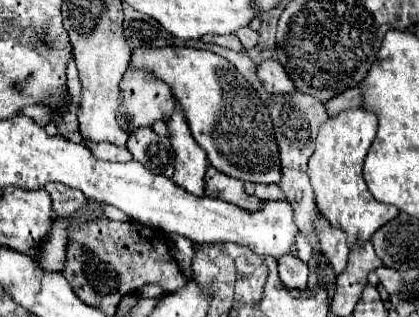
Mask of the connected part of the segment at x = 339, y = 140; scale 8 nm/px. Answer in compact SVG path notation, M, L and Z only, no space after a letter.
M351 109L327 119L319 129L315 153L307 165L317 211L329 221L331 227L345 231L349 247L367 243L377 229L399 213L395 205L377 201L363 181L363 161L373 143L375 129L377 117L365 109Z

